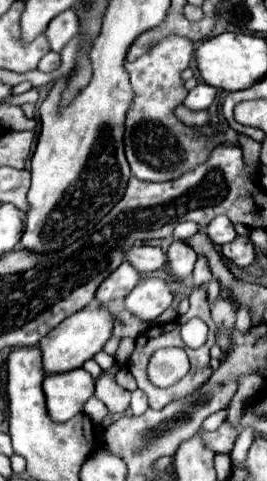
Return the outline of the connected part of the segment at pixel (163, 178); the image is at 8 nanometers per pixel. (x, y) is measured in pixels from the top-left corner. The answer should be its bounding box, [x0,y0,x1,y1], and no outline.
[125,36,221,182]

